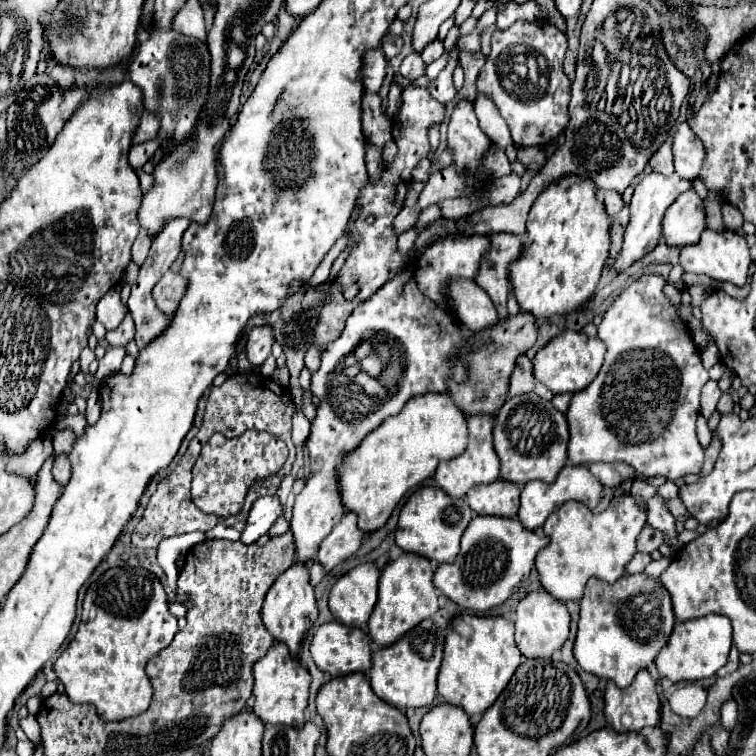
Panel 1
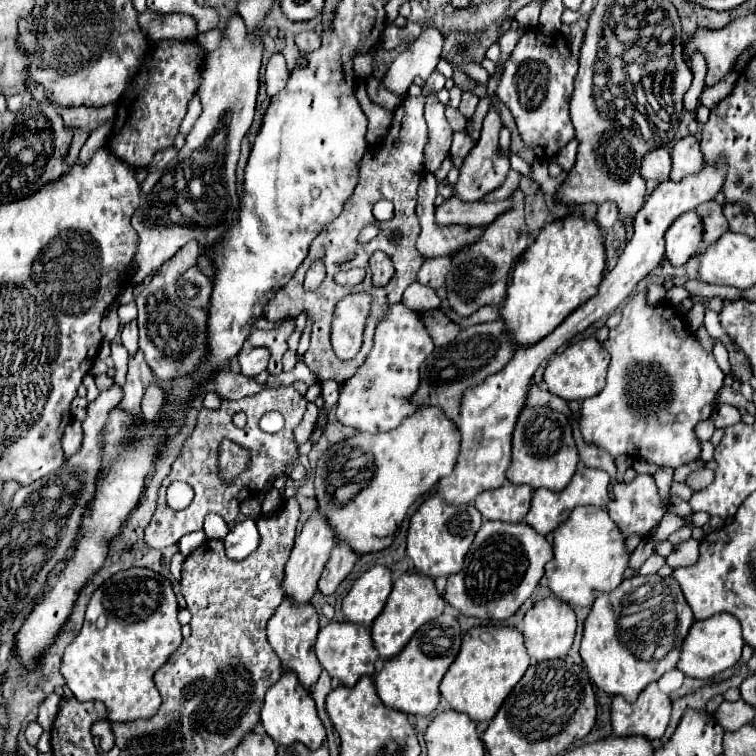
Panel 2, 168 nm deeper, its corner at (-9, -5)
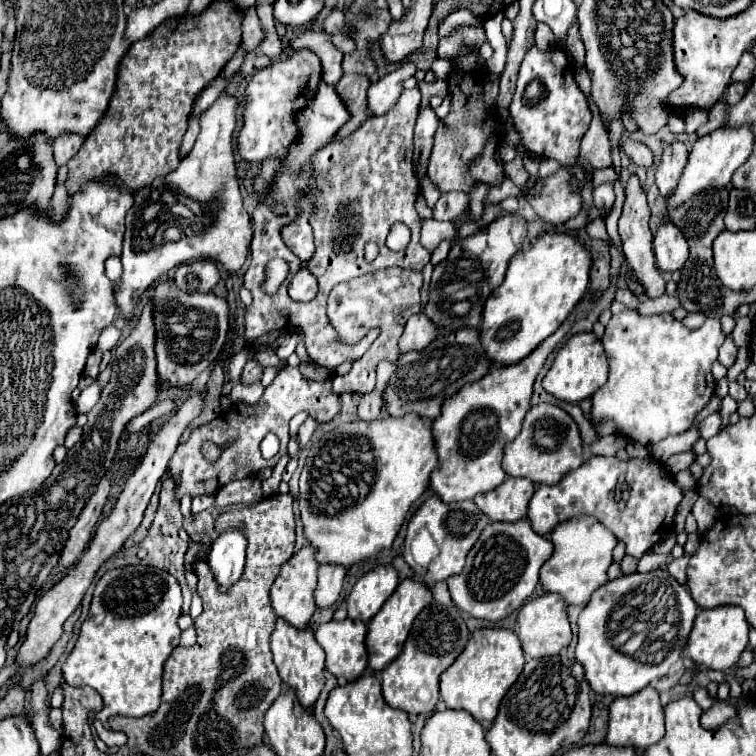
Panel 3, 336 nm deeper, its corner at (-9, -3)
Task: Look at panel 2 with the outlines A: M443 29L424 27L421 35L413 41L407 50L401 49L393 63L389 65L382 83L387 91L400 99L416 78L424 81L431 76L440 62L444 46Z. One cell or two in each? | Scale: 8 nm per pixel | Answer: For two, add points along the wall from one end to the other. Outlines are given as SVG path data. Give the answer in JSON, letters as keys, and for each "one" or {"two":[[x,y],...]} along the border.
{"A":"one"}

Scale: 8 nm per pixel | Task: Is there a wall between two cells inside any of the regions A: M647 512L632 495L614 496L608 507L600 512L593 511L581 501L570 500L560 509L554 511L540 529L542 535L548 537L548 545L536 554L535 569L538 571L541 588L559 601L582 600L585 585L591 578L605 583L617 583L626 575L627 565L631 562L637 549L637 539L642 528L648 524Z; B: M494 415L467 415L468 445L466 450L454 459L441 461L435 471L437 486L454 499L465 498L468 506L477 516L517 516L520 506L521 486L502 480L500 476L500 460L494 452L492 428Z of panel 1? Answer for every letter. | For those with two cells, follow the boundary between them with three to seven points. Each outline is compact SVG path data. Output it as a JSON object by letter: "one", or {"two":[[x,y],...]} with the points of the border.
{"A":"one","B":{"two":[[499,478],[491,482],[474,484],[467,491],[465,497]]}}

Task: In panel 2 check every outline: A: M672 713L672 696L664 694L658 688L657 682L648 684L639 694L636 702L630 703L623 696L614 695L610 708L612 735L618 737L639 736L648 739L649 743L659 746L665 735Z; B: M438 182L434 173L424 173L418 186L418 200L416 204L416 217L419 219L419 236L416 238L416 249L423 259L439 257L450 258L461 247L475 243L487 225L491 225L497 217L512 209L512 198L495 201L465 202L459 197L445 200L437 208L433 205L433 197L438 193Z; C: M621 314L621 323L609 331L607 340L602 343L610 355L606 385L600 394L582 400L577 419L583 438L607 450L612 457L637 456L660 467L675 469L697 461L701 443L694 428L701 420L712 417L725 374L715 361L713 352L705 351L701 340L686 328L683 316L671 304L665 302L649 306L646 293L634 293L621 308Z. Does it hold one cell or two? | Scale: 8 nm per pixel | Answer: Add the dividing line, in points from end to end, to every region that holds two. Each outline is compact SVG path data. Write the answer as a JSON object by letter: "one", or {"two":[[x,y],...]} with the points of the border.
{"A":"one","B":{"two":[[436,208],[434,210],[434,218],[441,225],[465,224],[483,228]]},"C":"one"}

